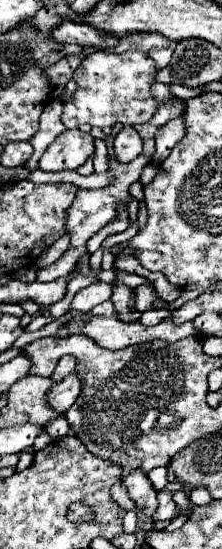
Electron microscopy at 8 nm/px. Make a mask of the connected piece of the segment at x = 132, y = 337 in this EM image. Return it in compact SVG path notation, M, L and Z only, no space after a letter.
M104 301L104 303L96 305L90 313L92 313L92 315L90 315L88 321L80 321L80 319L74 319L74 317L72 317L70 321L66 321L64 325L68 325L68 333L70 333L70 335L82 333L82 335L90 337L92 341L96 341L98 345L102 345L102 347L106 347L106 349L112 349L112 351L124 349L124 347L130 347L130 345L138 345L138 343L148 343L148 341L154 341L154 339L162 339L162 341L174 343L174 341L180 341L180 339L184 339L184 337L190 337L190 335L202 335L202 333L198 333L198 331L194 329L194 325L192 325L190 321L178 327L178 325L172 323L170 317L166 317L164 321L160 321L160 323L154 325L154 327L144 327L140 321L136 321L136 323L124 323L124 321L120 321L120 319L116 317L116 311L114 311L112 301Z

